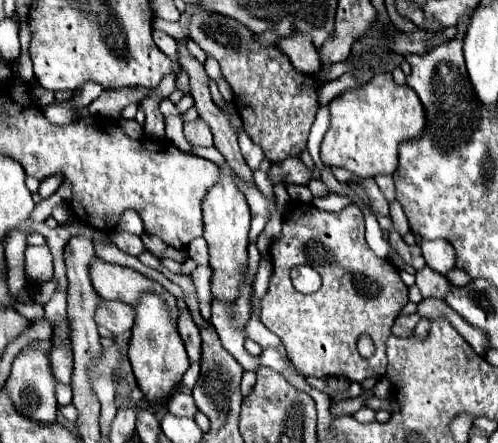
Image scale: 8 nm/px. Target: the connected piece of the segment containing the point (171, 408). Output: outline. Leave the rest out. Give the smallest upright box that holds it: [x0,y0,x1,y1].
[166,392,196,416]

